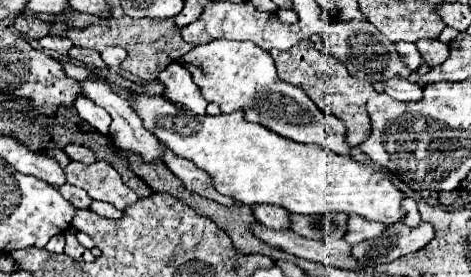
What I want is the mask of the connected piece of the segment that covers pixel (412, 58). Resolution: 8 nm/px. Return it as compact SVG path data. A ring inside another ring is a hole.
M399 42L399 44L397 44L397 52L399 52L399 56L403 58L403 62L405 62L413 72L417 72L417 68L423 64L423 58L421 58L421 54L419 54L419 50L417 50L415 44Z

